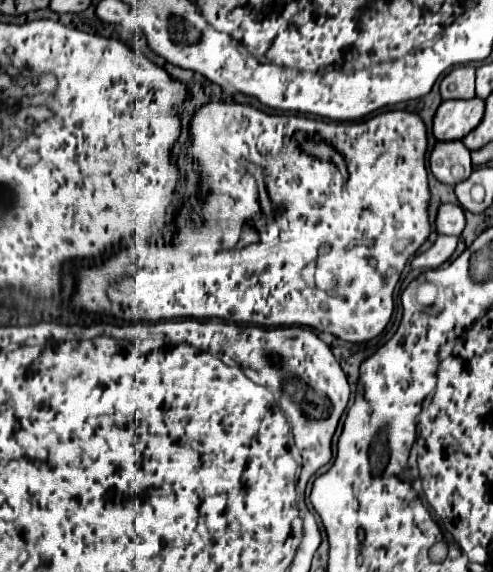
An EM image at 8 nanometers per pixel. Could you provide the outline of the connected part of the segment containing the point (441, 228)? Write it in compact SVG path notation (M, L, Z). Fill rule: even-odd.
M446 203L438 209L436 229L440 235L460 235L464 231L464 225L466 225L466 217L460 205Z

